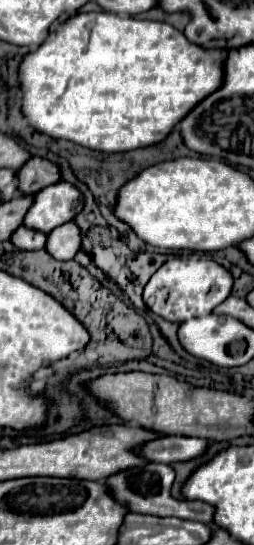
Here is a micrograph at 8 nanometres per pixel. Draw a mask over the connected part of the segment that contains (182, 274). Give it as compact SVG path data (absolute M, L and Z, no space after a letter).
M168 259L146 283L144 303L162 319L182 323L212 313L212 309L230 295L230 289L232 275L212 259Z

